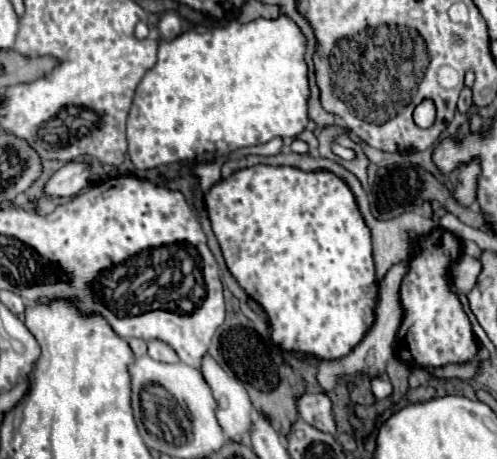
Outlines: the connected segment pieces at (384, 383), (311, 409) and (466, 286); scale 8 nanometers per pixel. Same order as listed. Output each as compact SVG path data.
M375 377L375 379L371 381L371 389L373 389L373 395L375 395L377 399L385 399L385 397L389 397L389 395L393 393L391 383L389 383L387 379L381 379L381 377Z
M305 393L297 401L297 409L303 421L317 427L319 431L335 435L337 425L333 417L333 403L325 393Z
M461 255L455 263L453 263L453 271L455 271L455 285L457 289L461 289L463 293L471 291L473 285L477 283L477 277L481 273L481 263L469 255Z

